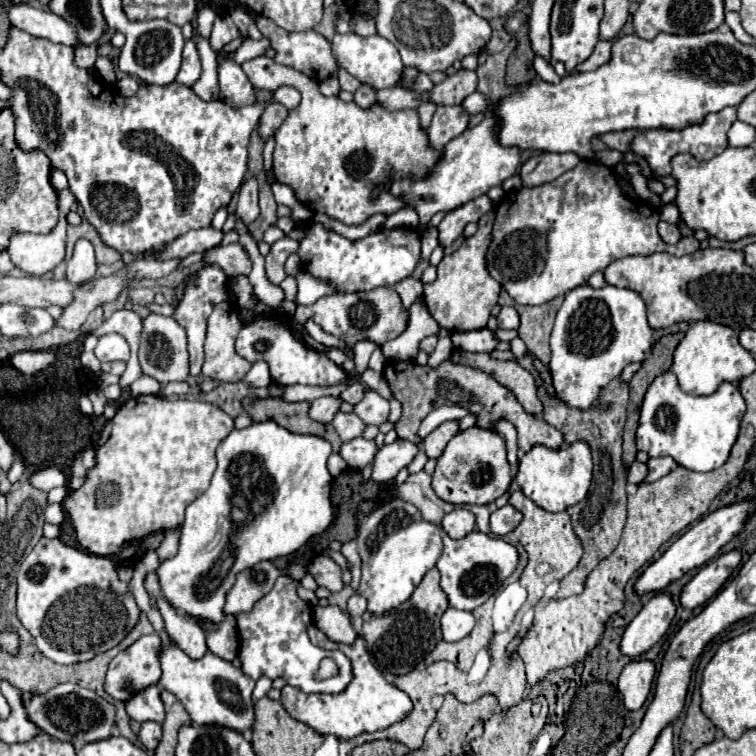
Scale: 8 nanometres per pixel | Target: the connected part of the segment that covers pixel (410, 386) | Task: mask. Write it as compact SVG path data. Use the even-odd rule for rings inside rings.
M414 361L412 363L386 363L384 377L394 397L402 403L402 417L396 423L396 433L400 439L422 443L422 437L418 437L418 427L422 419L440 405L460 405L476 415L476 427L482 427L482 429L494 429L494 423L500 419L510 421L518 431L518 445L522 451L530 451L534 445L560 449L564 443L564 435L556 427L548 425L544 419L528 415L520 407L518 399L504 385L496 383L492 375L478 371L474 367L456 365L452 361L444 361L438 369L430 369L428 365L420 367Z

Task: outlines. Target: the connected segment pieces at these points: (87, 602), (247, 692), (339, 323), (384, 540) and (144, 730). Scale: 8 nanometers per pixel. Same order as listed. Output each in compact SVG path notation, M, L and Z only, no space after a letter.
M42 537L18 569L18 619L36 639L40 653L56 663L72 665L78 661L88 661L98 653L116 647L136 627L140 609L134 603L128 583L118 579L116 563L112 559L70 547L60 539Z
M162 647L162 679L160 685L174 693L178 701L186 707L192 723L196 725L220 725L238 733L254 729L254 705L252 689L254 681L236 669L232 663L222 661L220 657L208 653L204 659L190 659L178 647Z
M378 287L366 293L334 293L318 299L312 305L298 305L294 319L300 325L312 319L326 333L344 339L348 345L354 345L364 339L376 345L384 345L386 341L396 339L400 333L406 331L408 311L404 309L400 295L396 293L394 287Z
M392 499L386 505L374 509L358 529L358 553L362 559L362 577L358 593L368 599L370 613L386 613L402 605L424 575L436 565L442 553L440 529L420 517L420 511L400 499Z
M152 721L144 723L144 725L140 727L138 737L140 737L140 743L142 743L148 751L154 751L154 749L158 747L160 739L162 739L162 727L160 727L160 723L152 723Z

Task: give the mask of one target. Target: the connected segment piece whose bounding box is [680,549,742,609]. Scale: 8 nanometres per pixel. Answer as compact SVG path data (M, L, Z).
M734 549L722 553L718 559L704 565L698 571L698 575L682 589L680 595L682 607L696 609L704 605L708 599L712 599L718 593L718 589L728 581L728 577L734 573L734 569L740 565L740 559L742 559L742 551Z

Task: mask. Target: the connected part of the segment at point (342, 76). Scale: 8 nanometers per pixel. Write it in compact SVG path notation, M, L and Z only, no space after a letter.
M342 67L338 69L338 81L340 81L340 87L344 89L344 91L350 91L350 93L354 93L362 83L356 79L356 77L352 77L348 71L344 71Z

